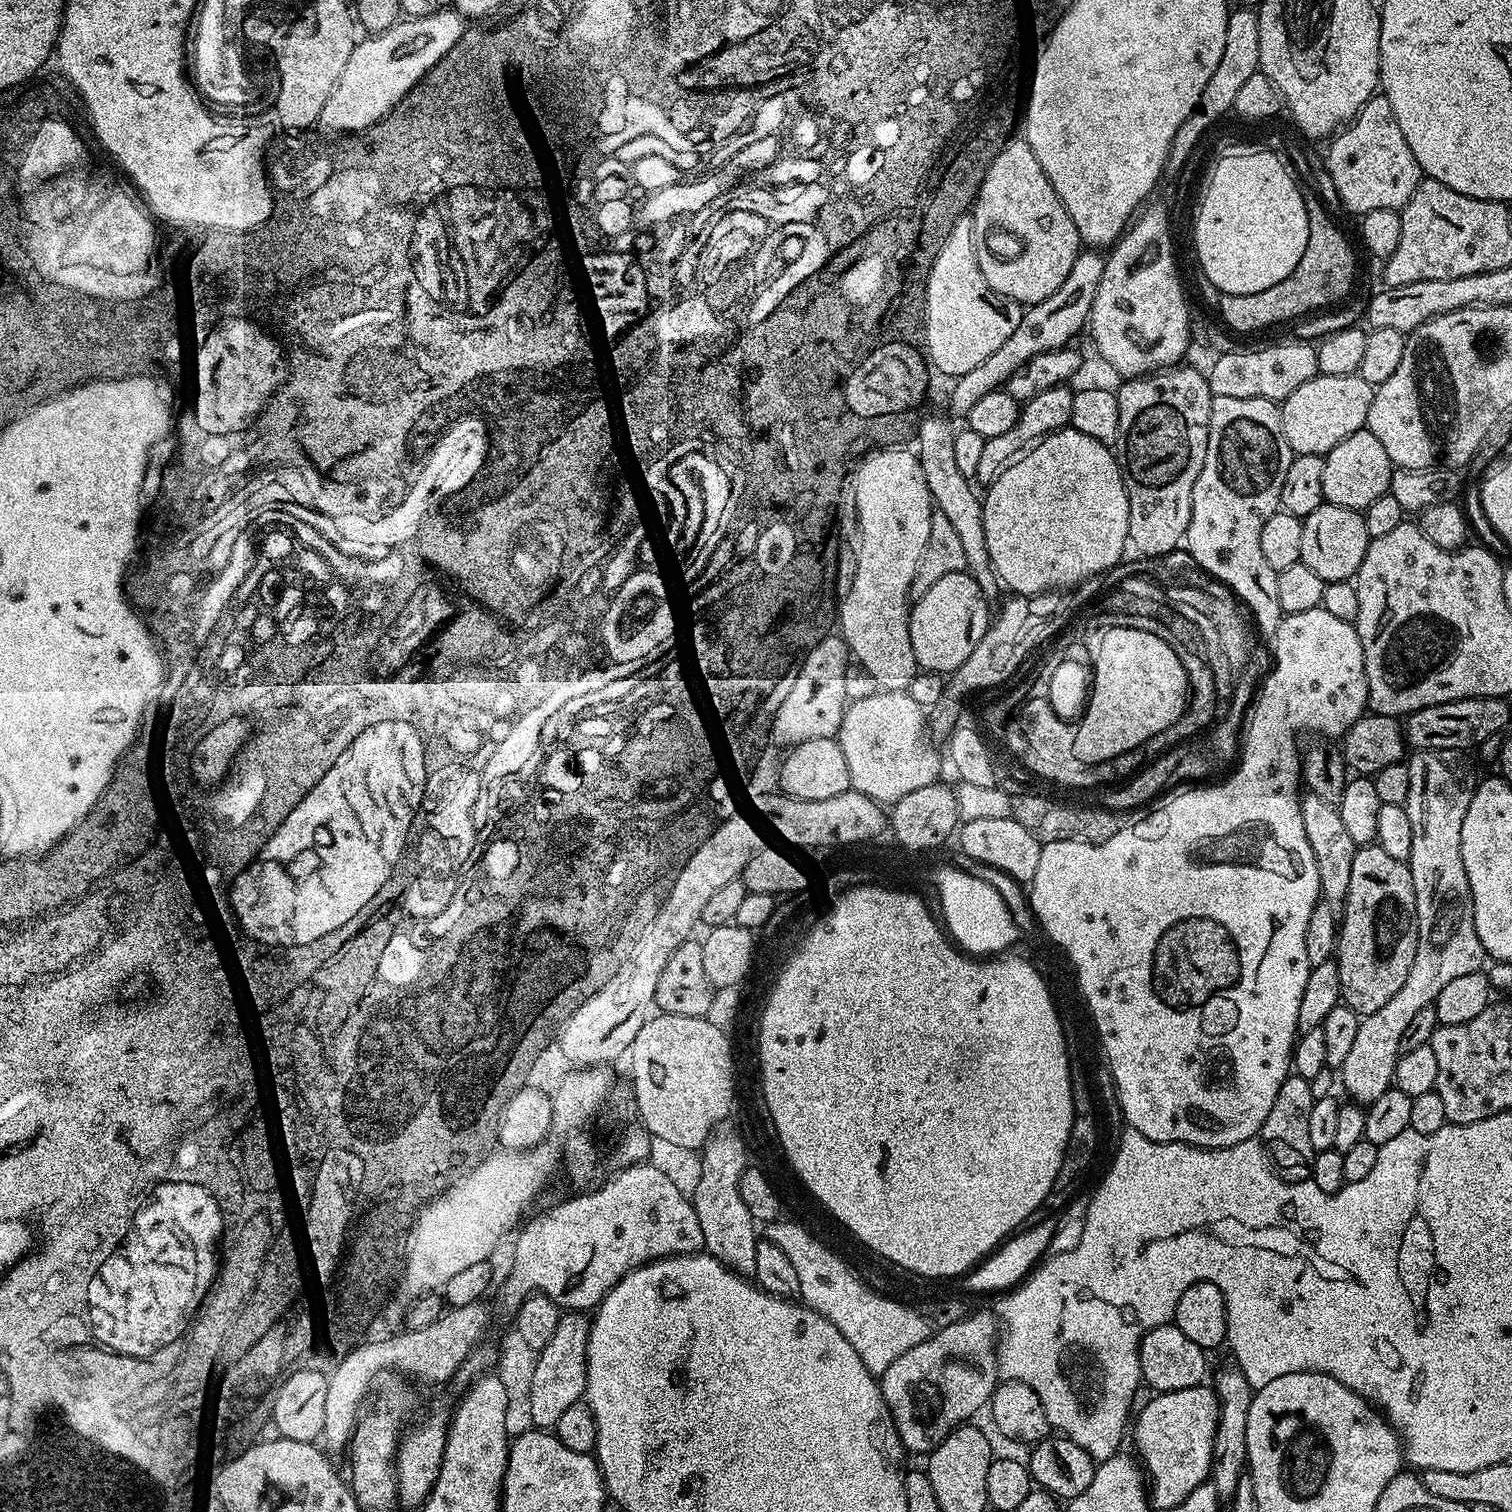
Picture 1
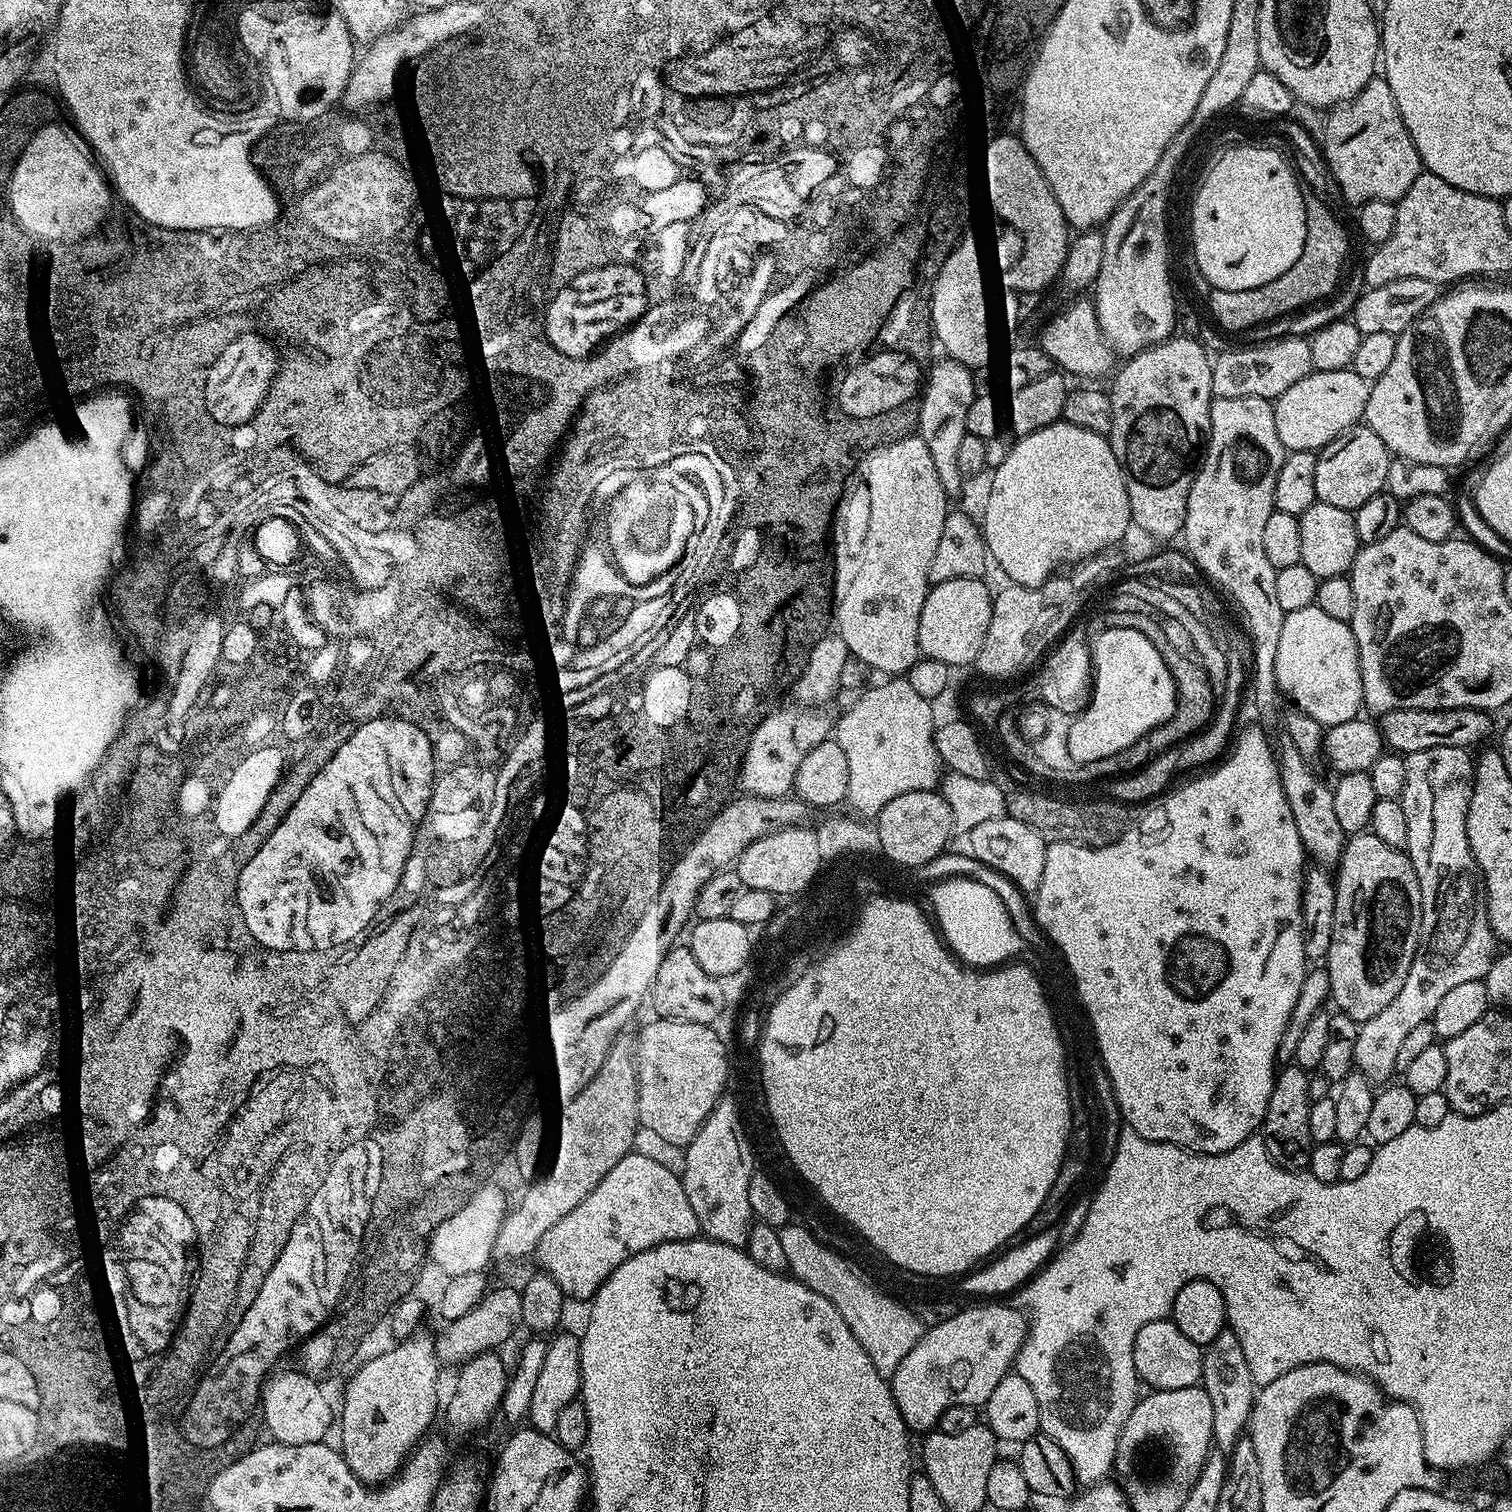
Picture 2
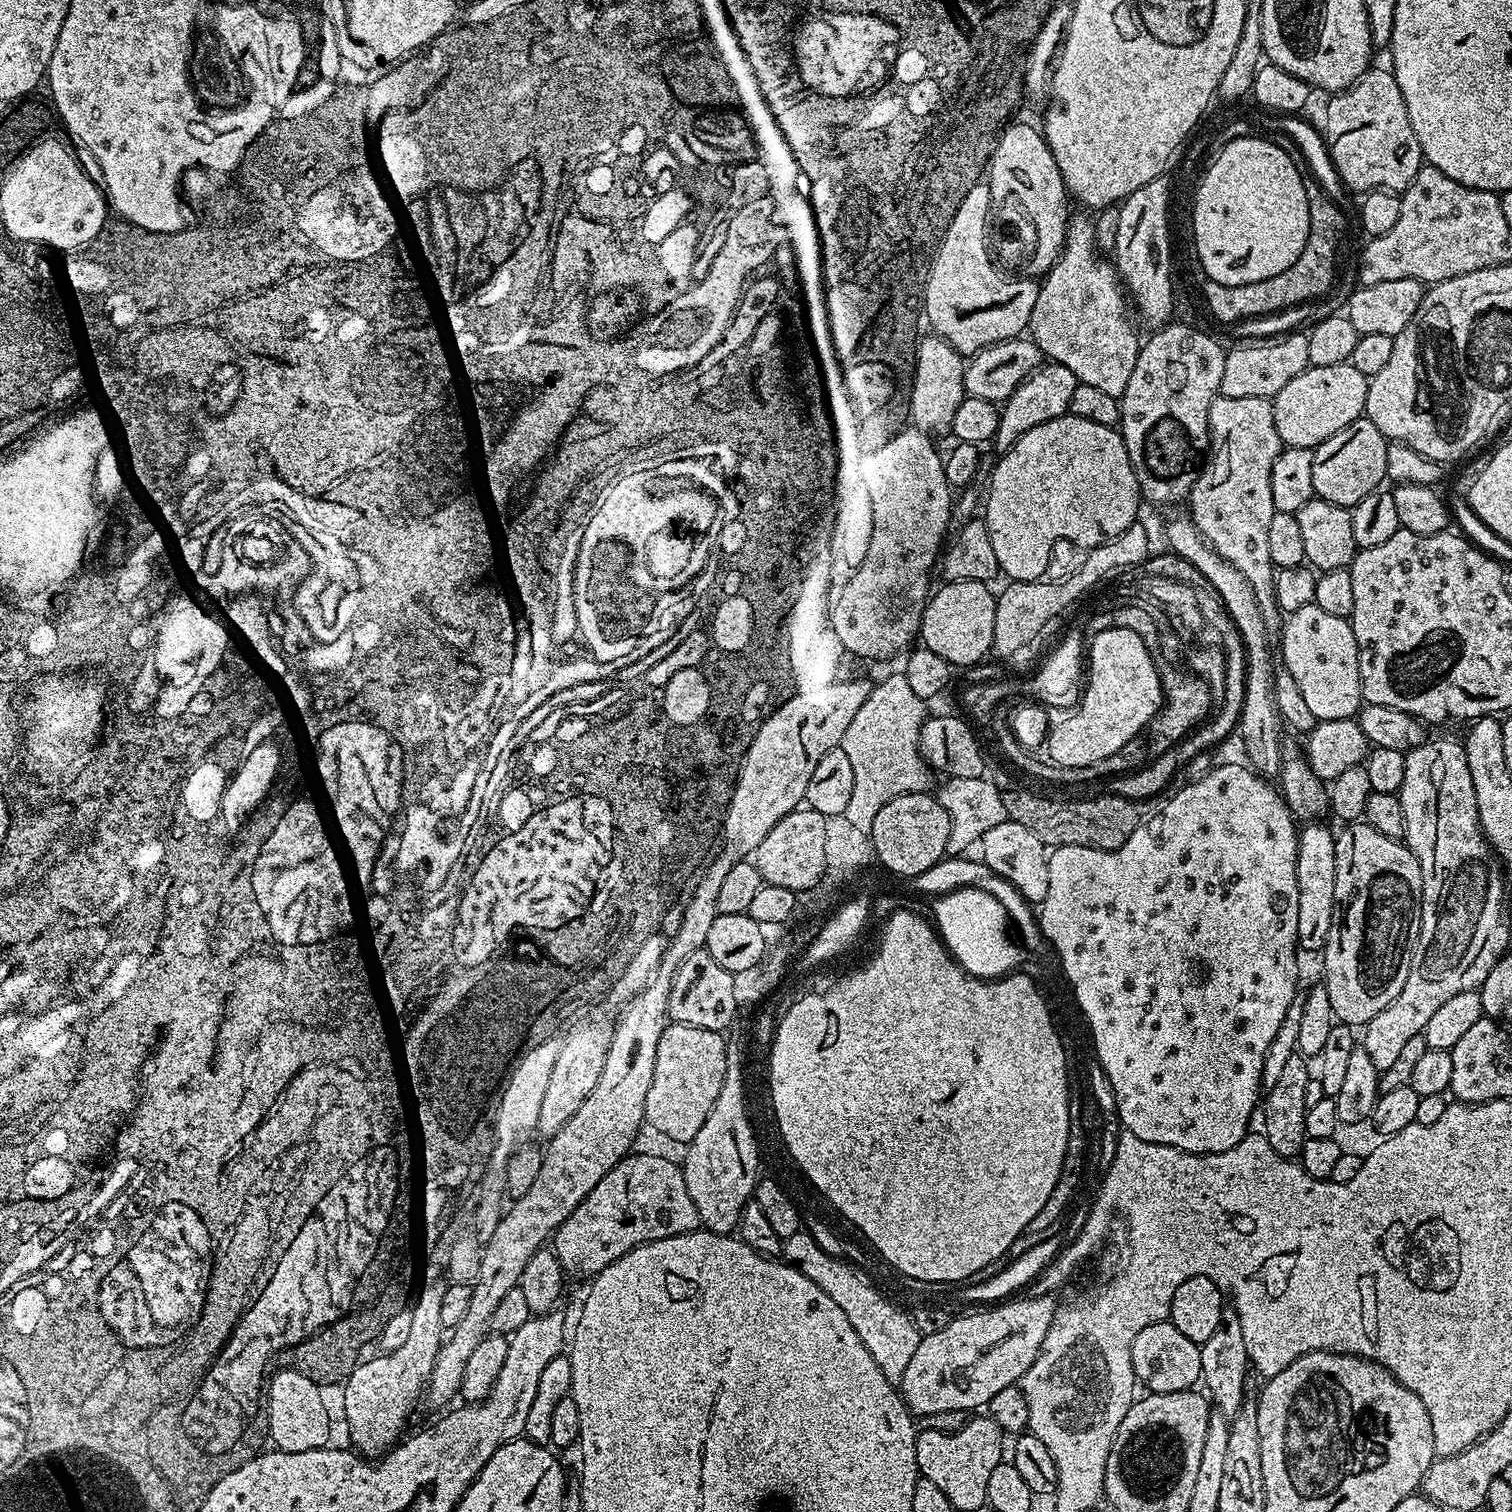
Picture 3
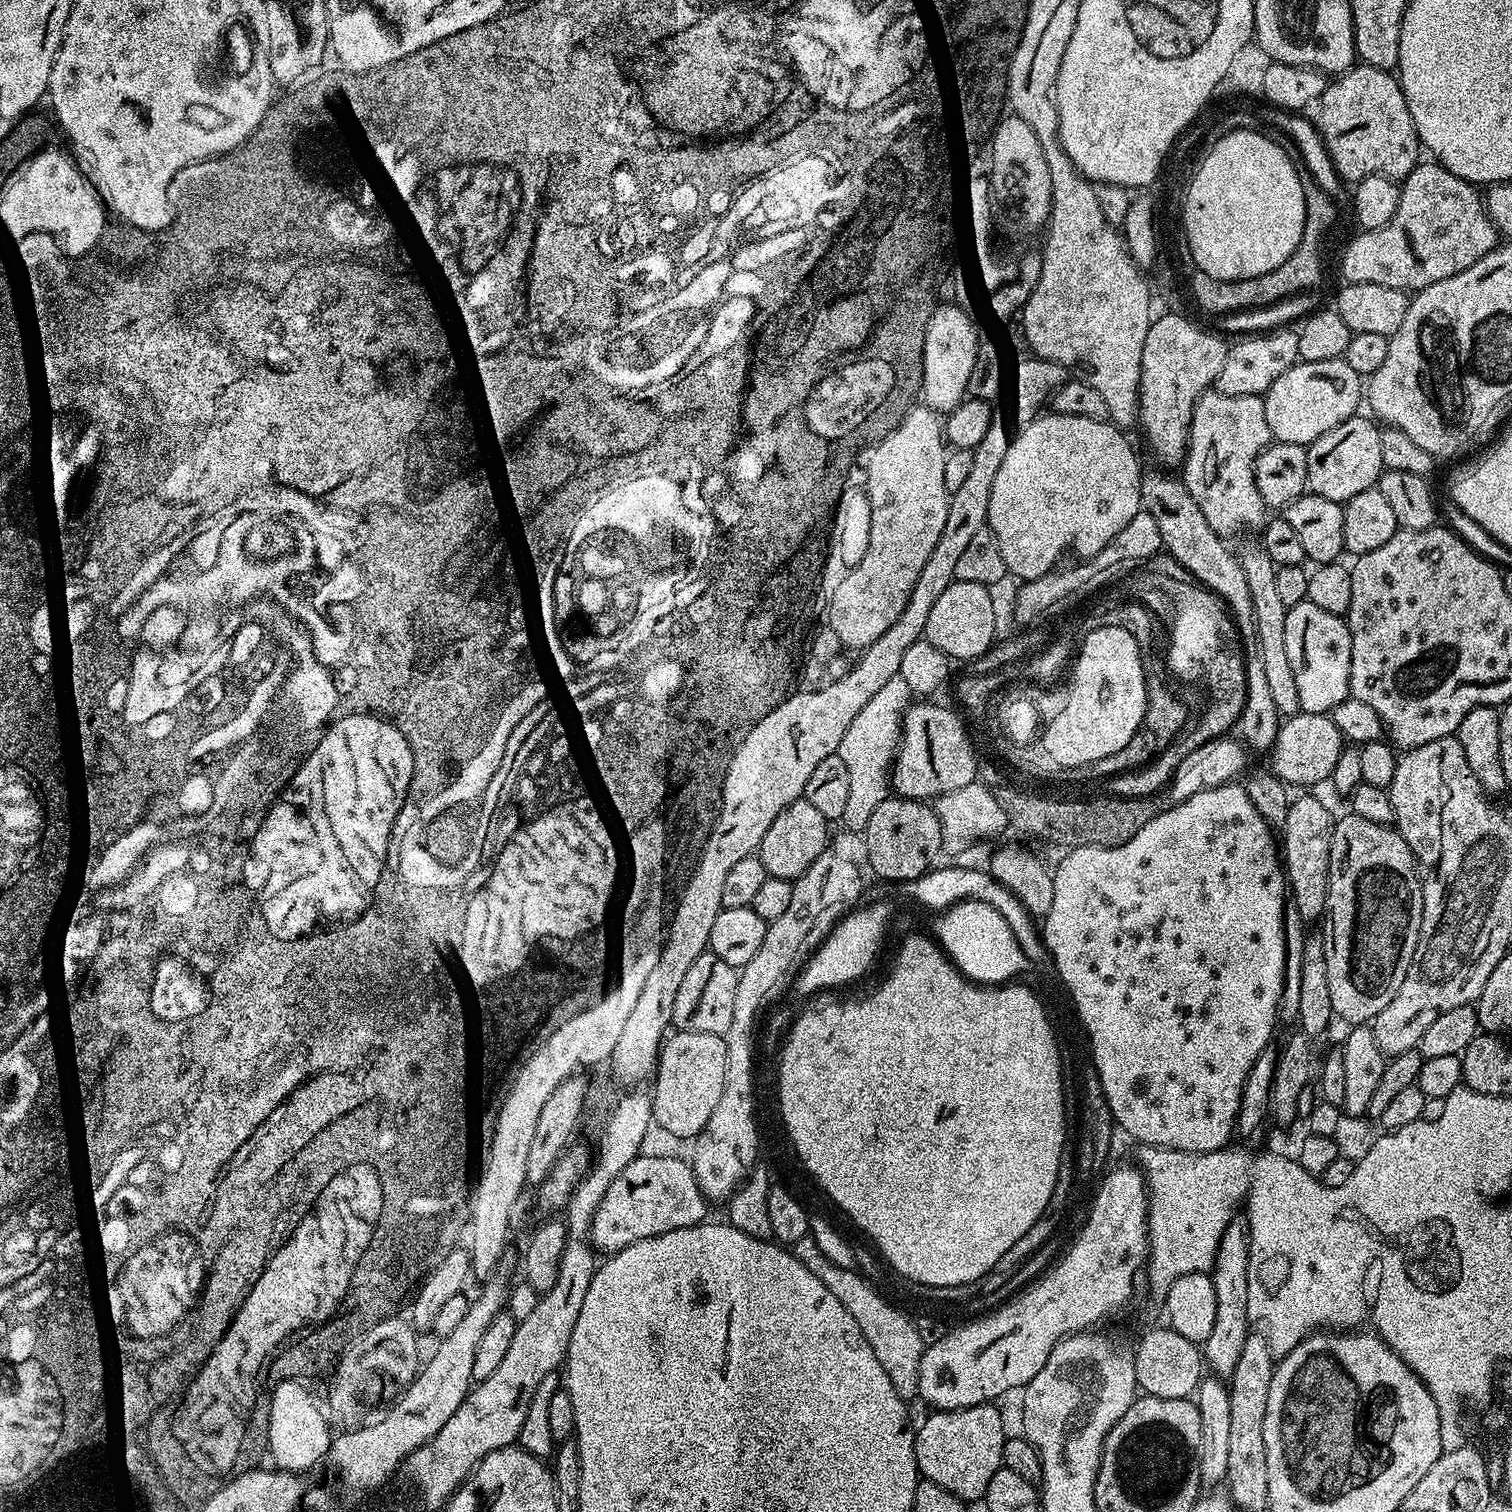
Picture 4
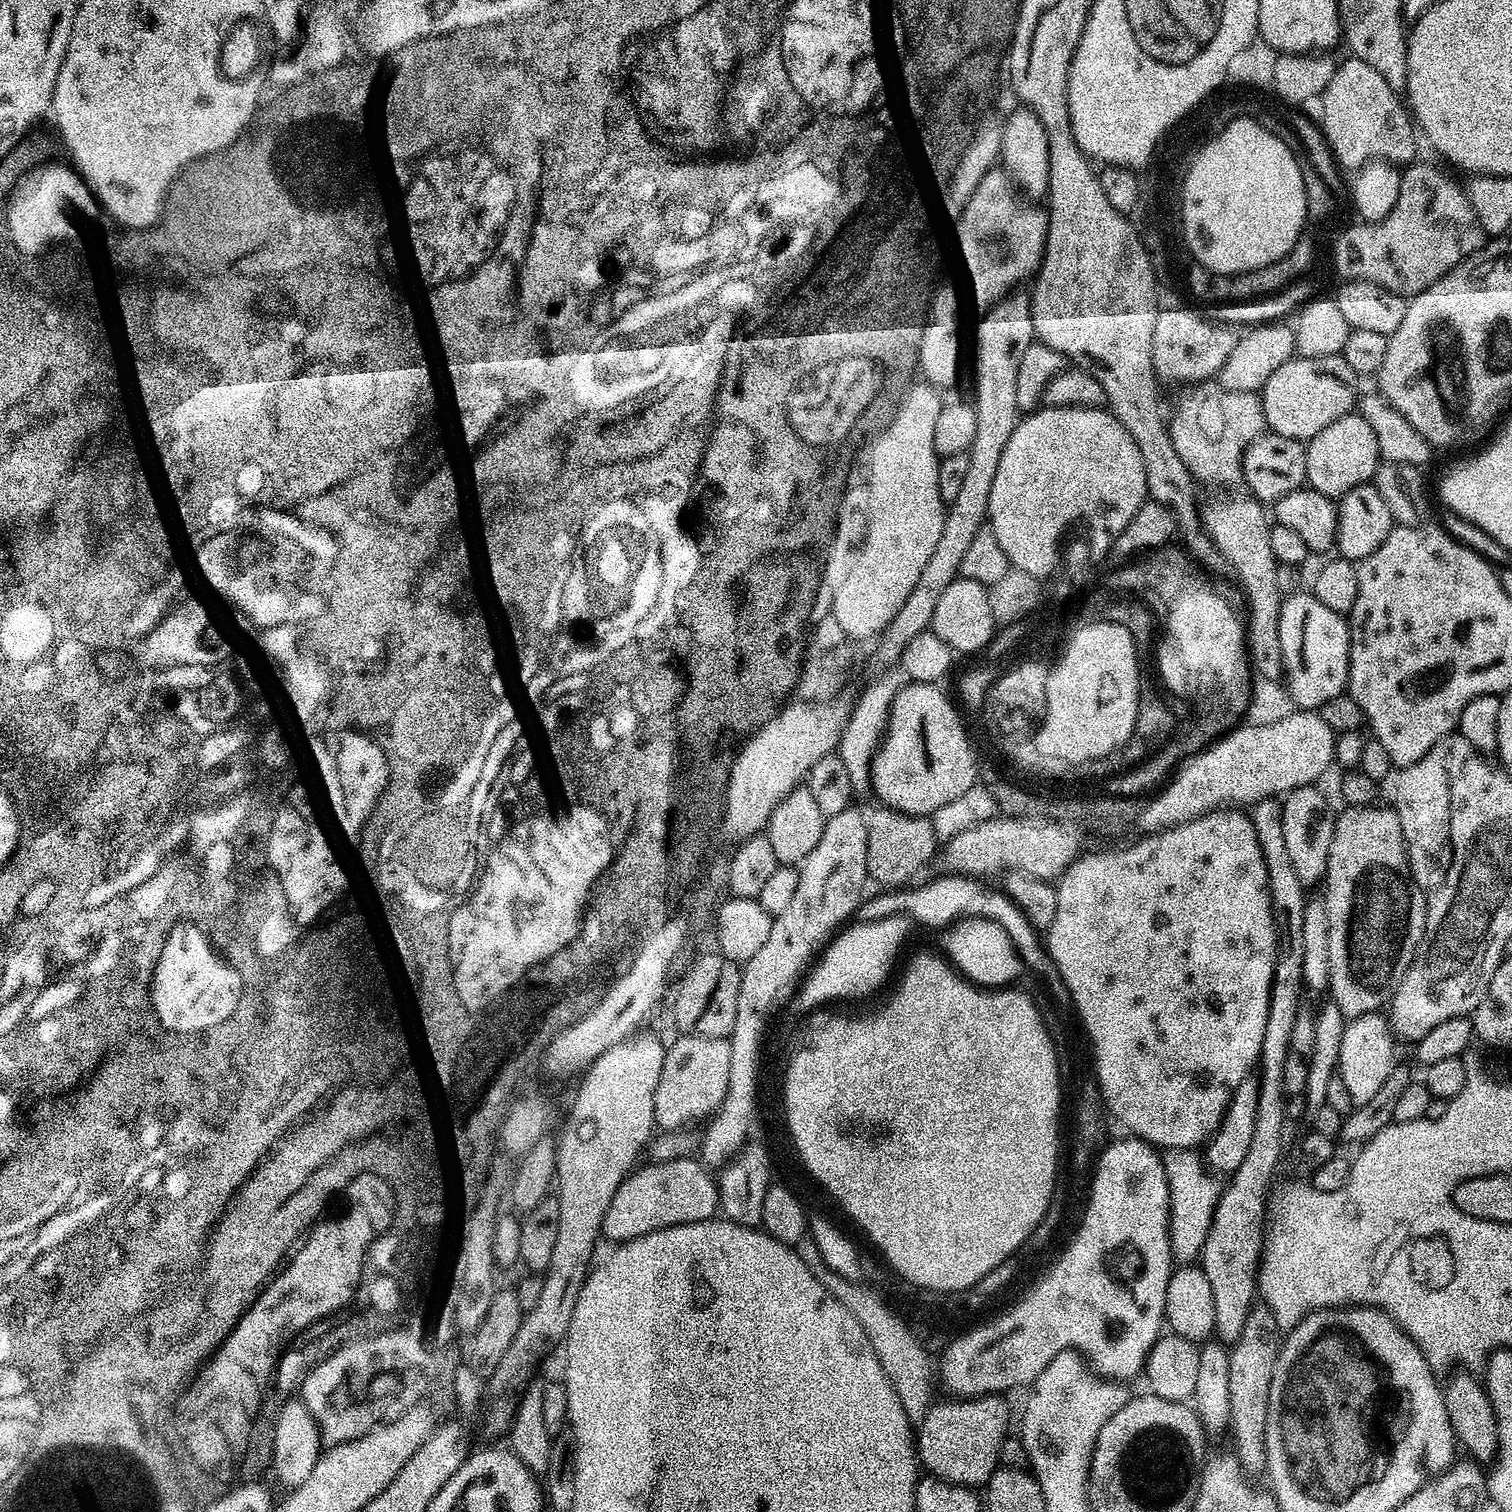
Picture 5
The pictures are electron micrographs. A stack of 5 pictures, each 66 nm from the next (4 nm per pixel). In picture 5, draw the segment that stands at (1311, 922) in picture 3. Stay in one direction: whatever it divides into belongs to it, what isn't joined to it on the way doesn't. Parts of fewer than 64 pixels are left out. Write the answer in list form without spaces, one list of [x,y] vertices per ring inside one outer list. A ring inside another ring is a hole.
[[[1309,786],[1306,788],[1293,788],[1291,792],[1283,797],[1282,803],[1282,831],[1286,837],[1286,850],[1294,861],[1294,871],[1298,874],[1298,882],[1305,886],[1319,885],[1324,877],[1328,875],[1328,859],[1330,858],[1330,842],[1334,842],[1334,826],[1336,816],[1328,805],[1328,800],[1319,792],[1319,787]]]

